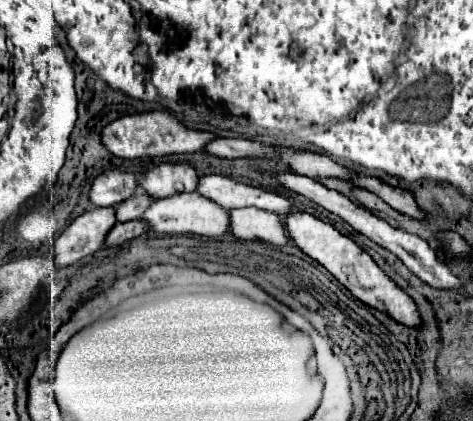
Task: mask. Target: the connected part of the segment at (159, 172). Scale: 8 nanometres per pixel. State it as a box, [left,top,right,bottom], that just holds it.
[140,164,198,198]

